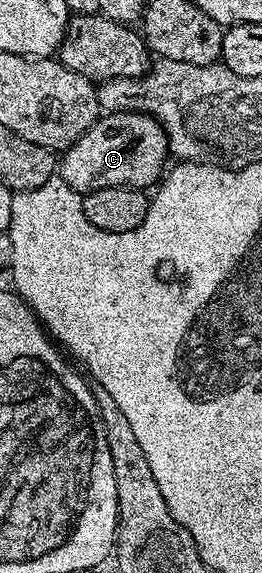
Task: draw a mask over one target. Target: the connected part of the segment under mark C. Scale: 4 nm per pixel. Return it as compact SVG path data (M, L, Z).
M109 112L97 118L86 134L59 157L58 176L81 194L99 188L148 190L165 175L167 160L170 160L168 139L154 117L145 112Z

